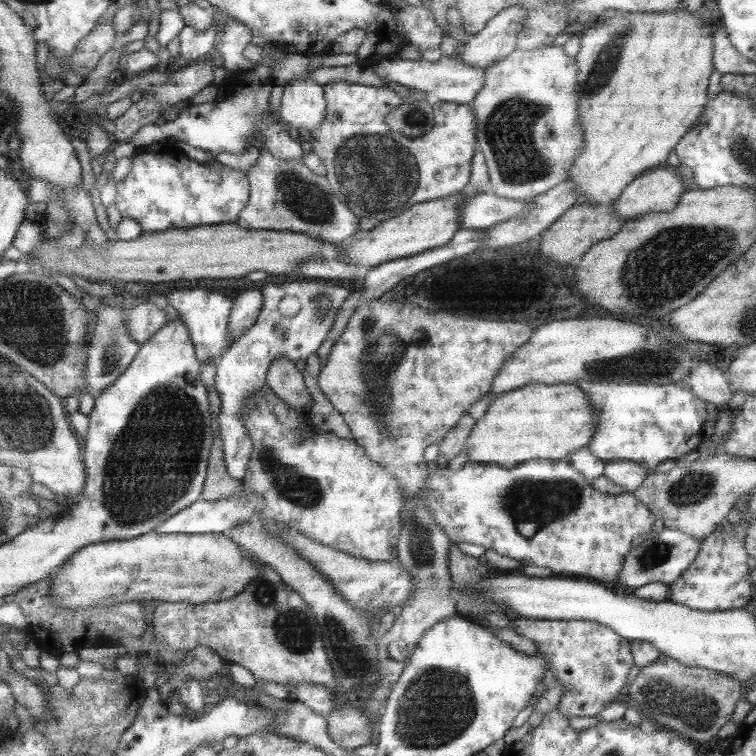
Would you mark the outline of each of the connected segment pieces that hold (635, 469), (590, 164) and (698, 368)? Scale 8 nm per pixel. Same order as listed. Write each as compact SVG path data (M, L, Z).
M634 460L607 461L602 476L613 482L618 491L632 493L650 473Z
M682 8L670 10L670 12L648 12L648 13L622 13L606 18L600 22L594 22L587 26L582 33L580 51L576 55L577 78L578 78L578 116L580 116L580 128L584 132L584 146L576 155L568 169L567 180L574 182L574 190L580 192L578 203L589 203L592 205L612 206L618 199L624 187L636 177L652 169L664 166L668 156L675 151L678 142L695 126L695 122L704 111L708 102L708 86L710 75L712 75L714 44L712 44L711 20L704 20L696 12L686 12Z
M694 360L692 371L687 378L688 385L694 391L694 395L706 404L715 404L717 407L728 404L733 395L730 390L730 382L726 374L716 364Z

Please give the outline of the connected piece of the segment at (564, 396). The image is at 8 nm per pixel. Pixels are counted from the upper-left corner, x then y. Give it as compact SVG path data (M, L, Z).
M534 382L498 395L466 439L468 460L509 468L528 459L569 458L572 452L588 446L598 423L598 412L592 410L590 400L584 396L572 382L556 386Z

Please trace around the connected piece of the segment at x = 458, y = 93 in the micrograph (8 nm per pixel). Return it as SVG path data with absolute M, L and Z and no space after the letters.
M446 36L443 42L443 56L438 62L431 62L422 57L419 60L400 58L384 58L374 68L378 76L413 88L424 93L435 94L442 102L452 102L470 105L478 95L485 82L485 70L479 67L468 66L460 60L460 41Z

